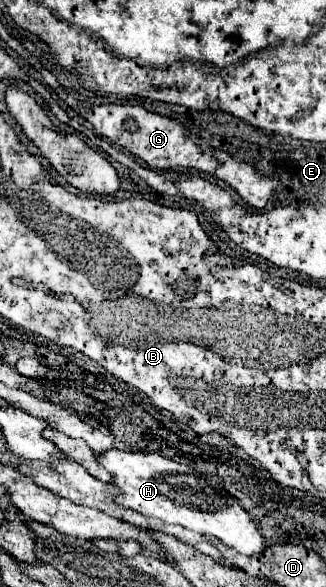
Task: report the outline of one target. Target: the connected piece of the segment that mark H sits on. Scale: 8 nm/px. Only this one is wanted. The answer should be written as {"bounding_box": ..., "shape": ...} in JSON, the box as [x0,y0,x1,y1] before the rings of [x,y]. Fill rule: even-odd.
{"bounding_box":[96,450,266,556],"shape":[[[106,450],[96,458],[114,478],[114,486],[120,494],[112,494],[114,502],[124,508],[132,508],[144,516],[158,518],[162,522],[180,524],[194,532],[212,534],[226,542],[230,548],[244,556],[258,554],[266,548],[256,524],[250,520],[248,512],[222,488],[214,488],[200,474],[194,474],[190,466],[164,458],[160,454],[126,452],[126,450]]]}

